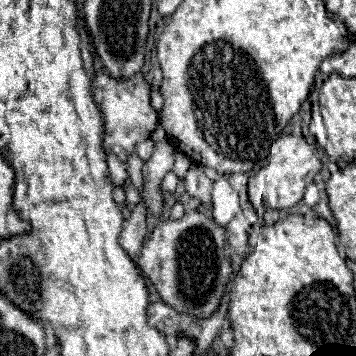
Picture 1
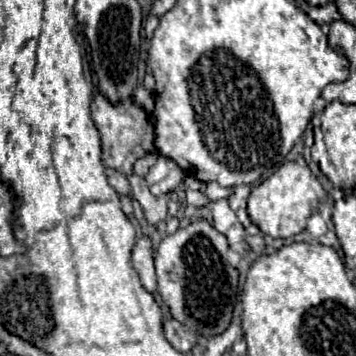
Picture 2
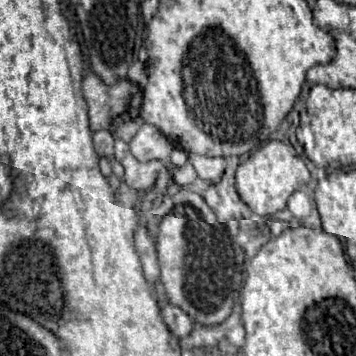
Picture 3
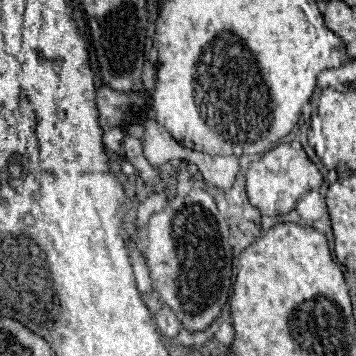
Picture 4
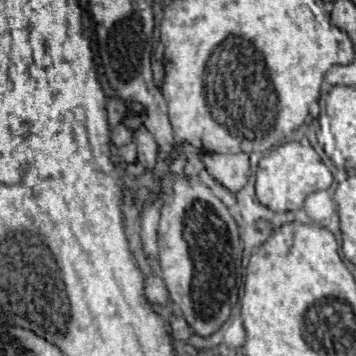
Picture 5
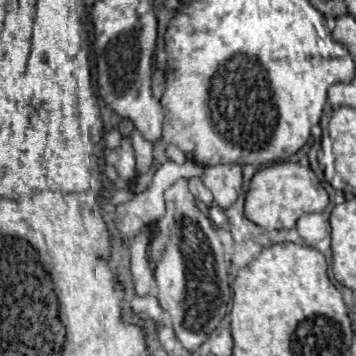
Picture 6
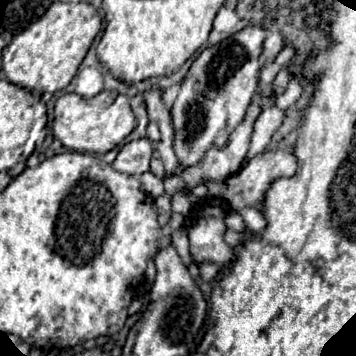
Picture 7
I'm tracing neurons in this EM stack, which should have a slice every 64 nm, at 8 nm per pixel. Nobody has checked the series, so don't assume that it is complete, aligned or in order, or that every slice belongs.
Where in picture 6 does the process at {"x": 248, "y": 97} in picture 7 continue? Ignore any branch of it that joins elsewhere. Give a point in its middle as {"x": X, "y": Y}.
{"x": 190, "y": 267}

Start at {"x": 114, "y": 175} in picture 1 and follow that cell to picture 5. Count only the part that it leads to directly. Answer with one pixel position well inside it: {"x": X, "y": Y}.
{"x": 122, "y": 135}

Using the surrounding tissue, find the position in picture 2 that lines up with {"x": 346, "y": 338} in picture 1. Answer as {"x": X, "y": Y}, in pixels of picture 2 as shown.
{"x": 355, "y": 351}

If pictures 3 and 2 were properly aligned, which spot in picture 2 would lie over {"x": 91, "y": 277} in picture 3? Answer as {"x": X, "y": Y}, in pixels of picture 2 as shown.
{"x": 88, "y": 301}

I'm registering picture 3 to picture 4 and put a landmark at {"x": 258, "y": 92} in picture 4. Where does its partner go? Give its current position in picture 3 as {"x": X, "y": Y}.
{"x": 247, "y": 89}

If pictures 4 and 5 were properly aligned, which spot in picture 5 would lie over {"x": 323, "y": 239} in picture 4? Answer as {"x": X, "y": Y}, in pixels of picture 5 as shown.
{"x": 333, "y": 237}

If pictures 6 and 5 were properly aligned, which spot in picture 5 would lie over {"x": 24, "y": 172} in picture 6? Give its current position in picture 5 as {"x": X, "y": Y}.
{"x": 30, "y": 154}

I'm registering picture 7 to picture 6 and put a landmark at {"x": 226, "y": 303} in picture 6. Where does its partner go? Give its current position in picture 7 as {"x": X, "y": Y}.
{"x": 198, "y": 57}

